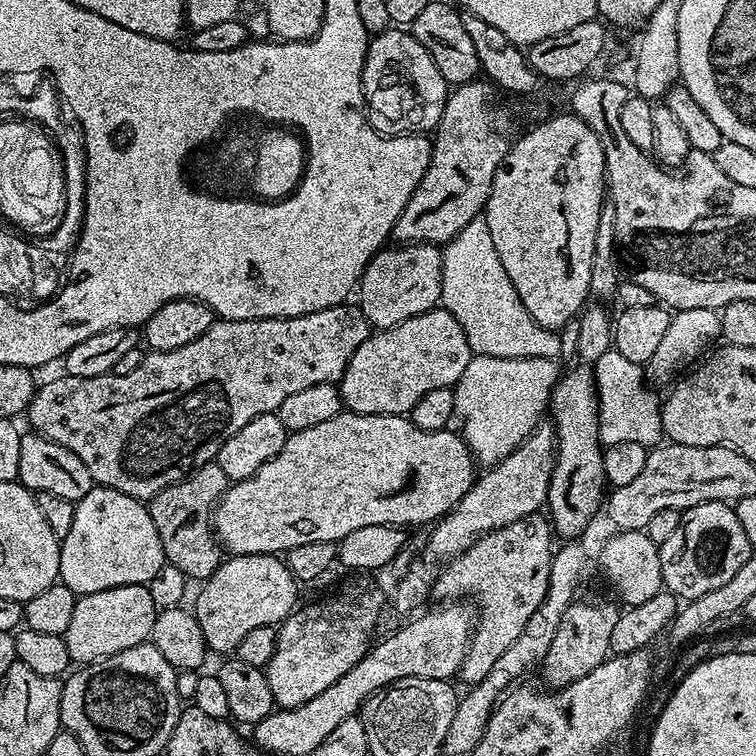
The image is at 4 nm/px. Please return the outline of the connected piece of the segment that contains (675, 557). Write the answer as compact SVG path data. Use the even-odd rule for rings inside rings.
M702 502L693 508L681 511L678 530L666 538L666 542L658 545L660 550L660 578L663 587L681 601L687 602L707 594L709 590L718 590L734 573L753 555L754 549L746 538L746 530L742 530L742 522L738 522L738 514L732 504L722 502Z

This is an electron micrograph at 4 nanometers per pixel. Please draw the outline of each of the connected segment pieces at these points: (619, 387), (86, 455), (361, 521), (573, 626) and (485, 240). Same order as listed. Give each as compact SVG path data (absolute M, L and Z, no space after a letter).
M611 348L606 354L602 354L596 359L593 364L593 372L595 374L596 393L599 398L599 438L601 443L605 447L621 442L636 442L647 448L659 445L664 436L660 414L662 404L659 395L656 396L650 390L652 388L646 385L645 369L629 360L619 359L616 350Z
M351 303L335 304L332 308L318 310L314 314L302 314L301 316L283 316L282 318L258 318L257 320L221 320L213 319L210 330L194 342L186 342L184 346L178 346L176 350L166 350L165 352L149 351L144 357L140 366L135 367L130 374L123 374L118 377L113 374L95 376L94 378L78 378L60 374L57 380L48 380L45 384L41 383L36 392L32 395L32 401L29 402L26 409L26 417L32 423L31 431L37 436L44 436L47 440L58 442L58 446L66 446L82 462L86 462L86 470L90 470L90 478L101 488L113 488L122 490L122 494L130 494L130 498L141 502L147 502L152 497L157 496L166 486L174 482L183 480L189 472L195 468L201 468L204 464L213 463L226 438L230 434L238 434L250 418L258 418L258 414L267 412L276 412L290 398L290 394L295 394L297 390L306 390L306 386L318 386L319 384L336 384L344 376L346 366L350 358L354 358L354 350L362 346L370 335L370 325L368 319L362 314L359 306L353 306Z
M342 410L334 418L322 422L319 426L310 426L310 430L302 430L289 435L282 450L270 462L258 466L250 478L229 483L228 489L220 497L220 503L214 509L212 526L216 539L231 555L234 556L271 556L273 554L287 554L294 546L306 546L306 542L338 542L346 538L361 526L394 526L404 528L408 524L428 524L445 517L452 511L458 501L466 495L474 483L474 457L468 449L468 443L463 435L452 433L452 430L431 432L418 430L414 422L407 416L375 416L374 414L358 414Z
M588 600L585 604L577 602L569 606L566 614L562 614L562 622L558 622L554 643L546 650L542 665L544 680L548 683L545 685L552 690L565 688L570 682L578 682L578 678L586 678L586 674L597 671L612 652L610 633L620 614L621 609L608 600Z
M483 215L476 216L449 244L442 248L442 294L440 304L454 318L458 318L458 326L466 334L466 342L473 353L490 358L550 358L556 360L560 352L559 331L538 326L534 318L522 306L522 298L518 298L518 290L514 290L514 282L510 282L510 274L506 274L506 266L502 266L502 258L498 258L498 250L494 250L494 237L490 235L490 226L486 226Z

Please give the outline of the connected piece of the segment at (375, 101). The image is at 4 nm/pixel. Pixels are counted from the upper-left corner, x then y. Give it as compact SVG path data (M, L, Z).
M390 26L385 32L375 33L369 39L368 53L364 59L364 106L368 123L378 132L386 136L402 136L405 134L428 134L442 118L442 110L448 101L450 85L442 78L438 66L434 66L434 58L426 54L426 46L413 38L411 31L400 26Z

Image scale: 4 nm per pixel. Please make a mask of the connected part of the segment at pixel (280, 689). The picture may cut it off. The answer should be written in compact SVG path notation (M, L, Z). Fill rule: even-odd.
M348 584L341 592L336 592L333 596L328 596L325 600L316 600L313 604L297 607L287 620L279 625L276 633L276 649L274 650L274 658L270 658L267 666L268 681L270 682L270 692L272 699L280 708L297 708L302 706L304 702L310 702L310 698L318 698L318 694L322 694L322 690L326 690L326 686L334 686L334 682L338 682L338 678L342 678L342 674L346 674L346 670L350 670L354 666L358 666L360 659L366 655L369 648L372 647L377 639L376 627L380 624L380 615L384 612L384 592L380 588L375 588L372 584Z

